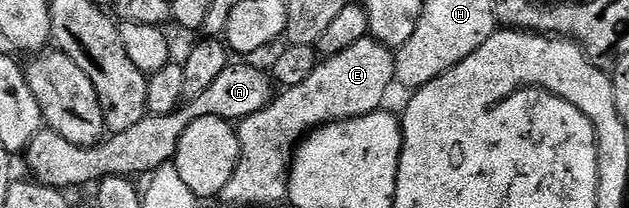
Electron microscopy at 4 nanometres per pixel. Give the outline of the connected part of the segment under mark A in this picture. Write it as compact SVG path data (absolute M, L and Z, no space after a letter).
M230 63L207 86L203 95L195 95L195 99L185 101L167 115L146 115L139 119L139 123L135 123L135 127L127 127L127 131L112 134L92 147L67 143L67 139L63 139L63 135L54 129L43 127L25 148L23 160L33 172L31 177L34 182L60 191L69 191L72 185L85 185L88 181L93 183L102 177L137 179L140 173L152 175L156 169L170 164L176 158L179 139L183 139L183 131L187 131L195 119L214 117L239 123L245 117L266 109L274 96L275 85L266 70L264 73L253 65Z

